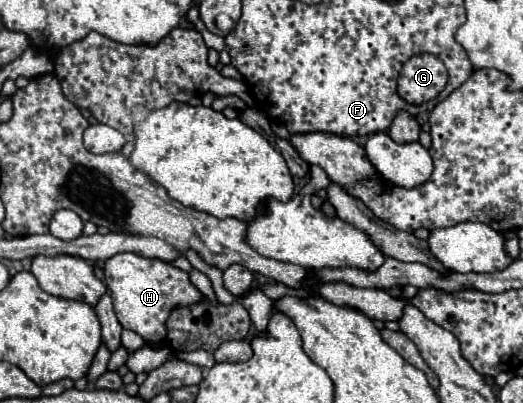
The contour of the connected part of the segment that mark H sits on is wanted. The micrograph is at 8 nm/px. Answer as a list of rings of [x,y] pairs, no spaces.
[[[118,253],[104,263],[104,281],[114,299],[114,311],[124,329],[136,331],[146,341],[166,339],[166,319],[176,305],[192,305],[202,293],[190,283],[188,273],[160,259],[140,257],[136,253]]]

